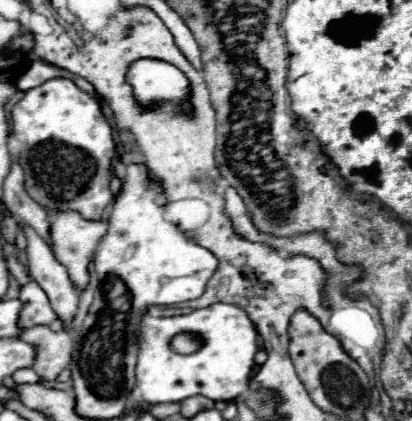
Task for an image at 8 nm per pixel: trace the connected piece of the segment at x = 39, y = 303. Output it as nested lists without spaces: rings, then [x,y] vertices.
[[[33,280],[21,288],[19,300],[23,300],[23,316],[19,316],[19,324],[23,324],[23,328],[49,326],[57,318],[49,306],[45,292]]]

